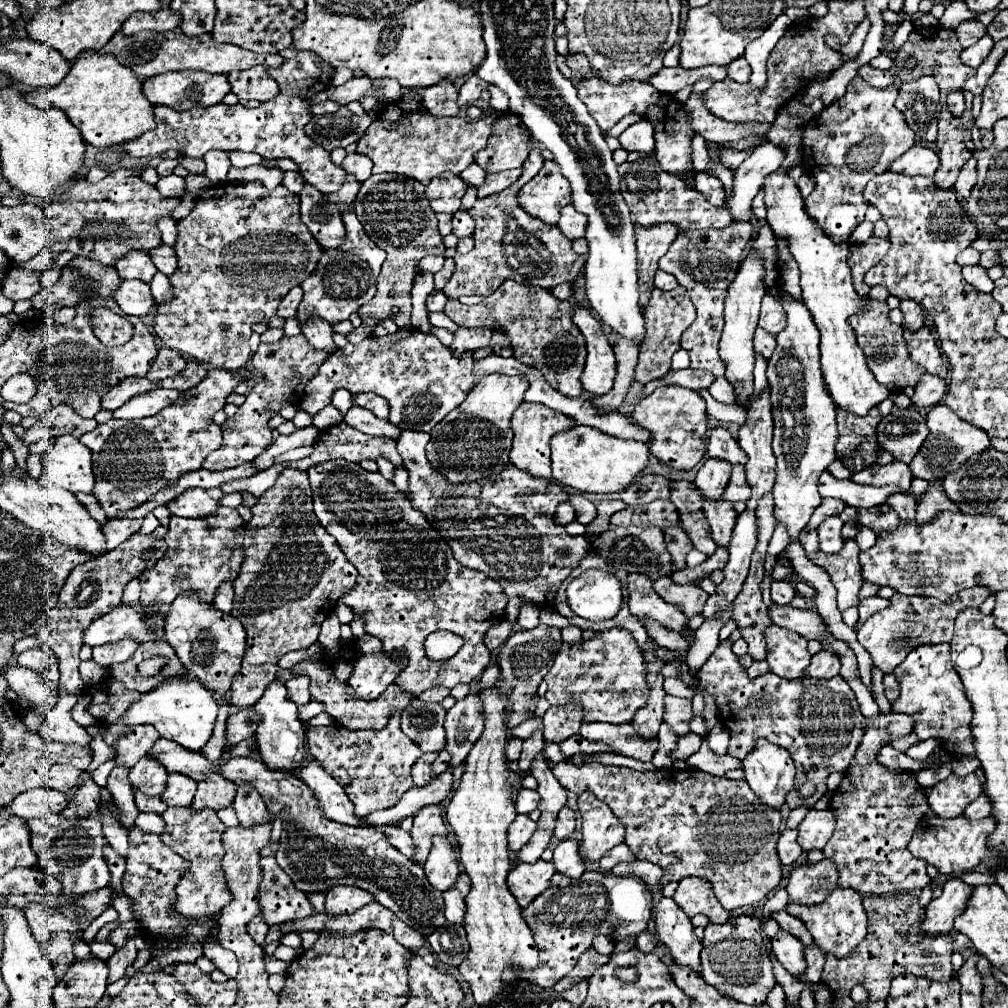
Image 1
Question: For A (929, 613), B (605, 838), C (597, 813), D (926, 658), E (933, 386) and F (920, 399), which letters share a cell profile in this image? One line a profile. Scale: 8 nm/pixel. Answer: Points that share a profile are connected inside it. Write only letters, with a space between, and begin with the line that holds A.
A
B C
D
E F

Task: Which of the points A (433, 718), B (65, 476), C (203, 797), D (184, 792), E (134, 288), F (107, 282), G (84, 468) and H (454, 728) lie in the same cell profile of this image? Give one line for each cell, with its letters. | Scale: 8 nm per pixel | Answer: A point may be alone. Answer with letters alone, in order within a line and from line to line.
A
B G
C
D
E
F
H

